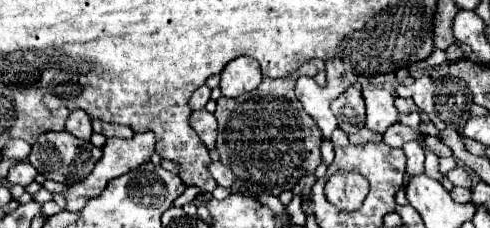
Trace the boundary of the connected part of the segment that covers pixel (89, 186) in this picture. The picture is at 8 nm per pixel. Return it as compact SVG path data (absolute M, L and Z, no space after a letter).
M153 133L133 135L131 139L117 139L117 137L115 137L115 139L107 139L107 143L105 143L105 147L103 147L103 157L95 163L93 171L91 171L83 181L75 181L73 185L69 185L69 189L63 193L63 197L65 197L65 201L67 201L65 209L67 209L67 211L79 211L79 209L85 205L87 199L91 199L91 197L103 193L105 185L107 185L111 179L121 177L121 175L125 175L127 171L131 171L131 169L135 169L135 167L147 163L147 161L151 159L151 153L155 151L153 145L155 145L155 135L153 135Z

